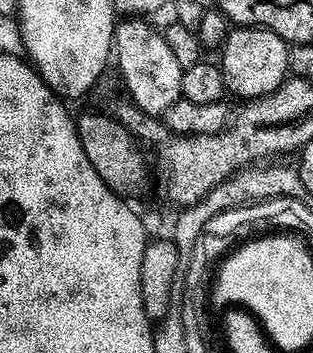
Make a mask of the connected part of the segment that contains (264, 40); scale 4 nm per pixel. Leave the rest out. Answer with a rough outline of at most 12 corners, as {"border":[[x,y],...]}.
{"border":[[235,28],[221,65],[228,91],[264,98],[289,74],[272,30]]}

